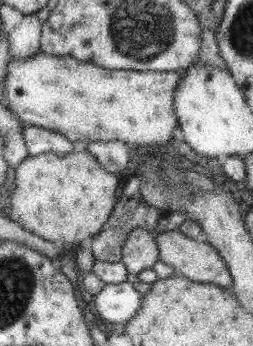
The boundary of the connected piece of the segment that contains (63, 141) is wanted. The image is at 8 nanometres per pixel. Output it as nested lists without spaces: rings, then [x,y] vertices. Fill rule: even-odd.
[[[23,125],[22,135],[31,157],[45,153],[67,155],[75,152],[75,145],[71,141],[50,129]]]

